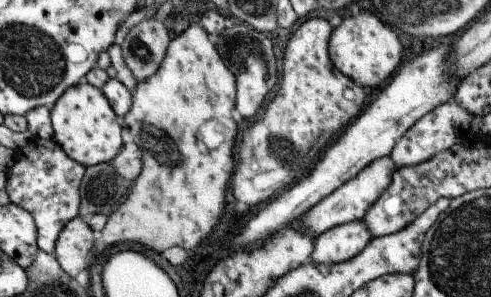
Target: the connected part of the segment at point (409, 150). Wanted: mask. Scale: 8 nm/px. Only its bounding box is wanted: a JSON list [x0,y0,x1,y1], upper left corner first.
[389,97,475,169]

